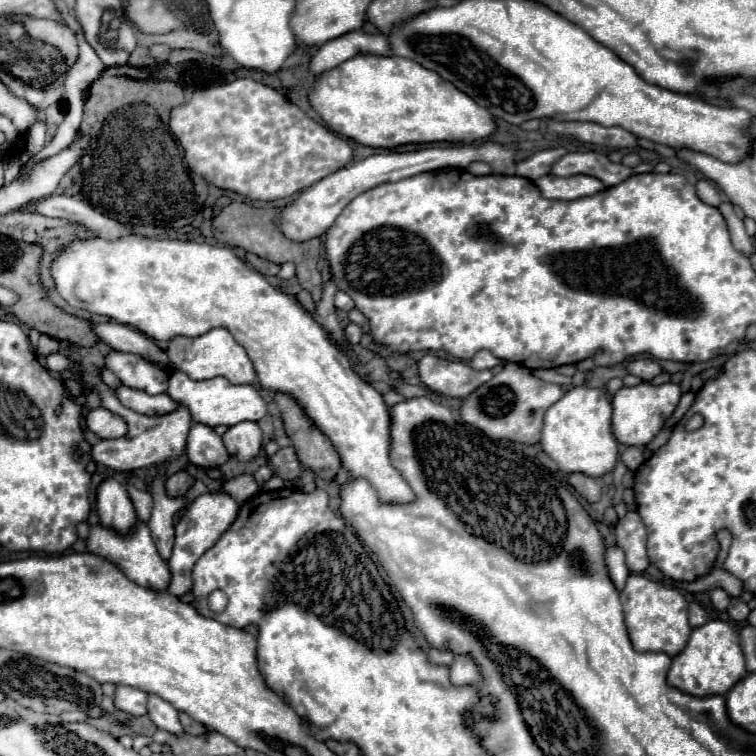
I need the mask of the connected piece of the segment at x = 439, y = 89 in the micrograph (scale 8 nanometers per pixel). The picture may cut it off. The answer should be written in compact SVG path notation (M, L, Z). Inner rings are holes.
M355 56L321 74L309 94L327 126L371 148L429 142L483 142L497 132L495 118L433 70L399 56Z

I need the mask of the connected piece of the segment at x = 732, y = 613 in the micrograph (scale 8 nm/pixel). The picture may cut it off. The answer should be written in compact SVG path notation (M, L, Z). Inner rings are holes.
M733 598L733 600L729 602L727 614L729 614L729 618L731 618L733 622L745 622L747 616L749 616L749 608L747 608L747 604L745 604L743 600Z

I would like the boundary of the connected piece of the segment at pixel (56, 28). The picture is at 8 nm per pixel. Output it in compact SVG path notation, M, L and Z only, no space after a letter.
M21 16L21 22L25 24L25 30L31 38L55 46L65 56L69 66L77 60L79 44L71 28L61 26L53 20L39 20L39 18L29 18L29 16Z

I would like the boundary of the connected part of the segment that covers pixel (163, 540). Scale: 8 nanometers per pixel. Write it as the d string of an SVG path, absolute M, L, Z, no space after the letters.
M155 476L153 480L153 514L149 520L149 530L155 540L159 554L167 560L171 558L171 546L175 544L175 526L173 514L185 506L183 498L169 498L163 488L163 476Z

